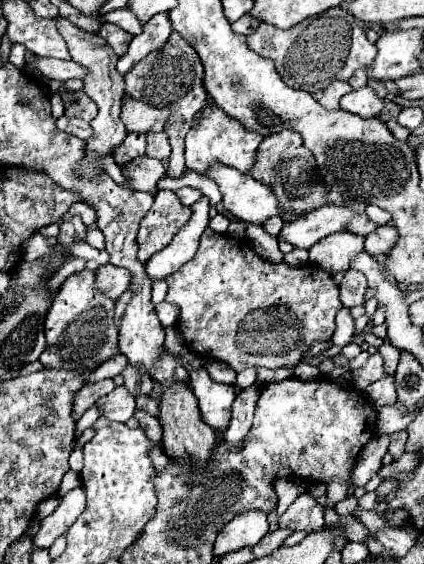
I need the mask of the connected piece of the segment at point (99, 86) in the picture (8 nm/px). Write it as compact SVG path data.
M57 16L55 18L57 22L57 30L59 34L63 36L63 40L67 42L67 48L69 48L69 54L71 58L81 64L85 70L87 70L87 76L83 78L83 84L85 84L85 92L87 96L99 106L99 114L97 118L91 122L91 128L95 130L93 138L87 140L87 160L83 164L83 172L85 176L93 178L97 176L103 168L101 164L97 162L97 156L99 154L113 154L113 150L125 140L127 132L125 132L125 126L119 118L119 112L121 112L121 102L123 102L123 90L125 90L125 82L123 82L123 76L117 74L117 54L111 50L111 46L97 34L89 34L77 26L73 26L67 18L63 16Z

